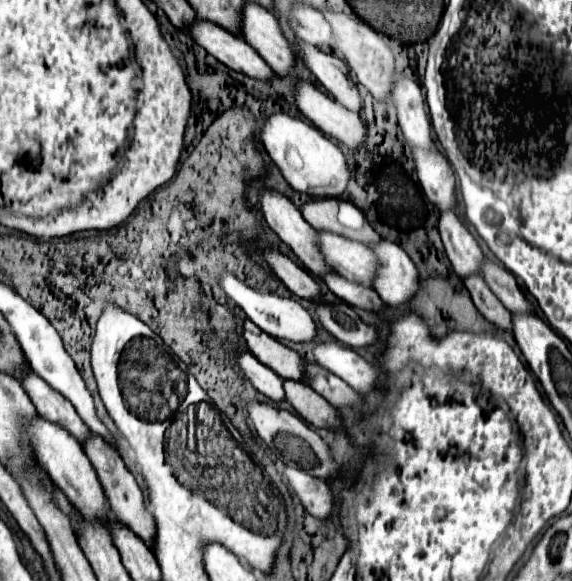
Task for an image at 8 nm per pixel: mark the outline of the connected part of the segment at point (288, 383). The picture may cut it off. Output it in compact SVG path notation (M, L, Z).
M284 380L284 392L286 400L292 404L292 408L298 412L300 418L304 418L308 424L316 428L336 426L338 414L336 410L310 386L298 382L298 380Z

